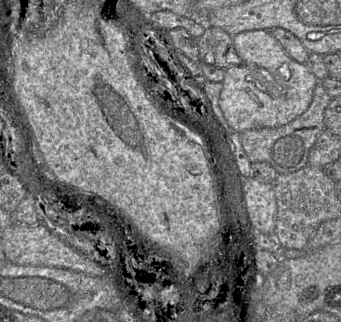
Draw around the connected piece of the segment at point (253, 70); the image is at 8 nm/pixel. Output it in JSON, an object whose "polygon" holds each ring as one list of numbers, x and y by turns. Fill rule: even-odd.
{"polygon":[[267,30,243,31,232,37,240,64,225,69,219,105,229,126,242,133,251,129,278,128,302,115,310,106,314,89,319,82,305,63,292,59]]}

